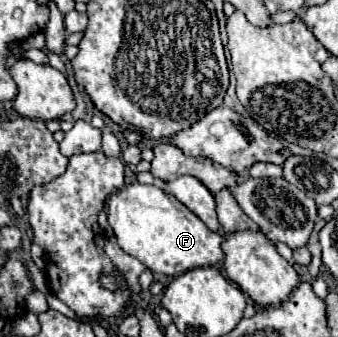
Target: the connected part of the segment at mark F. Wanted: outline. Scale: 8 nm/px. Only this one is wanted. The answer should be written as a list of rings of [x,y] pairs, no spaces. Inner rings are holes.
[[[141,183],[123,187],[109,197],[107,217],[121,249],[139,259],[153,273],[173,277],[195,267],[217,265],[225,259],[221,249],[225,237],[207,229],[207,225],[195,213],[159,187]]]

